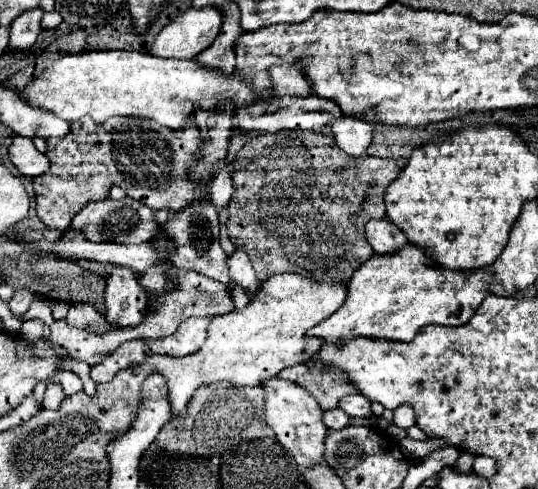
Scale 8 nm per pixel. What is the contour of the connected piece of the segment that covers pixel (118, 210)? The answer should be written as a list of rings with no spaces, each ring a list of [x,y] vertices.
[[[129,196],[123,200],[105,198],[99,202],[87,202],[83,210],[75,214],[69,228],[83,230],[83,234],[87,234],[91,242],[111,242],[113,240],[113,242],[131,242],[131,244],[149,242],[159,232],[159,224],[153,218],[153,210]]]

